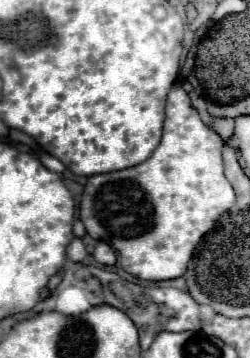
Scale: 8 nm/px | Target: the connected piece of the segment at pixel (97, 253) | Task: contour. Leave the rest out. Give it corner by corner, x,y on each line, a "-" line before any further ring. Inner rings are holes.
98,242
98,246
96,246
96,250
94,250
92,256
100,264
104,264
104,266
114,266
116,264
116,254
114,254
114,250
106,242

